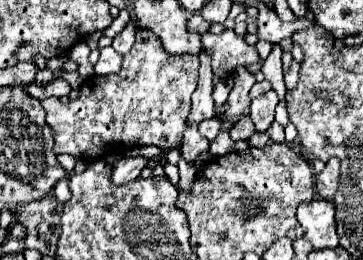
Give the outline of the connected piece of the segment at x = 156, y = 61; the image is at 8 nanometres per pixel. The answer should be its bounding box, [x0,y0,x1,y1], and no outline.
[42,29,200,161]

